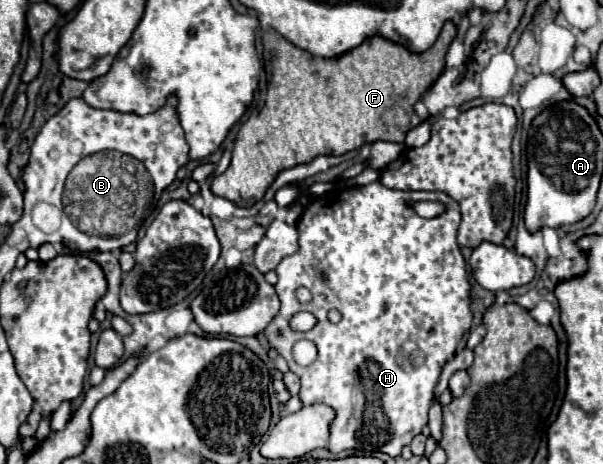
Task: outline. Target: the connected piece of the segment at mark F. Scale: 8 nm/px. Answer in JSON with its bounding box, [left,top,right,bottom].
[211,22,457,208]

